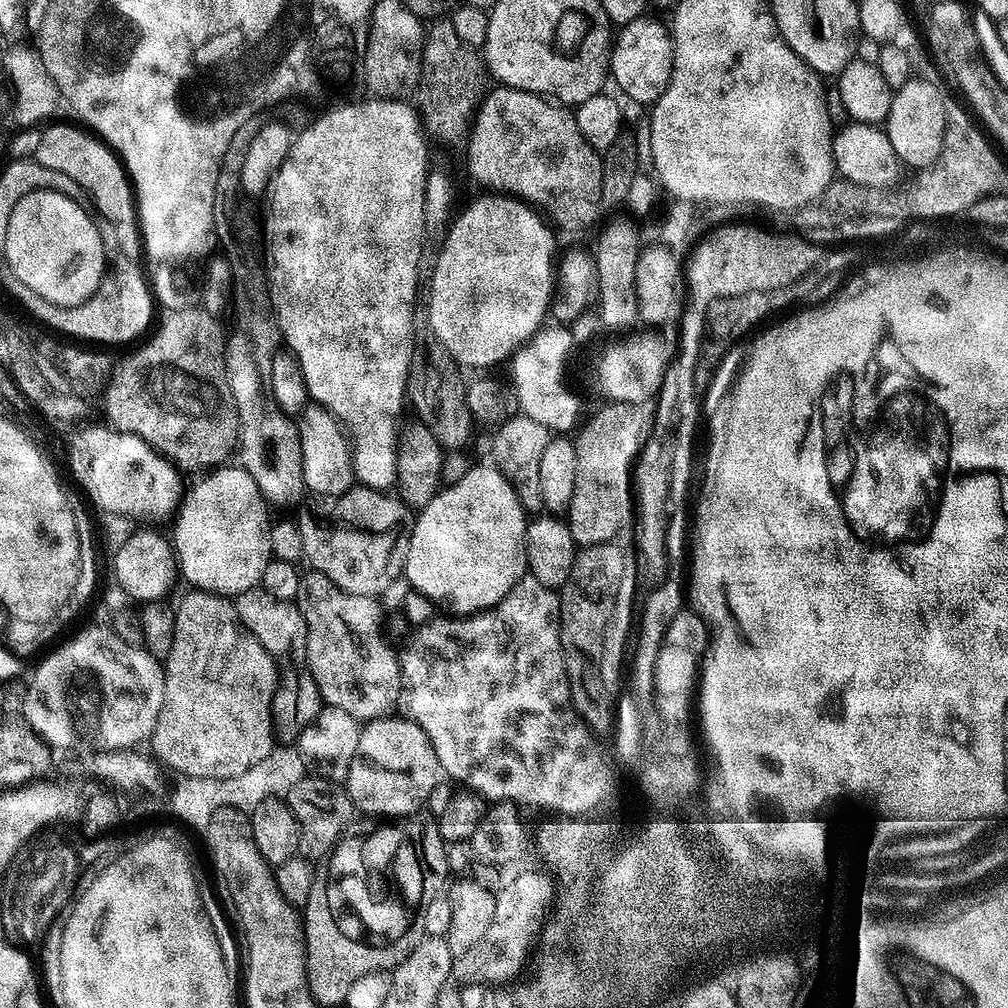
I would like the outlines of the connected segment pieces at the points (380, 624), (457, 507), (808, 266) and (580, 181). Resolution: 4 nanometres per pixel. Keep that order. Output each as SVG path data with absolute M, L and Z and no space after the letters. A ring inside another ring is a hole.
M308 570L301 575L300 578L300 585L298 586L298 594L296 595L295 599L296 603L300 605L300 609L302 610L302 618L306 618L306 630L308 631L308 672L314 678L314 682L318 686L318 690L320 691L320 698L321 701L329 708L337 708L338 710L346 710L346 714L350 714L350 718L354 718L355 720L359 720L361 722L367 722L370 720L378 720L382 716L389 715L399 705L400 702L400 658L397 652L397 649L392 649L390 645L387 644L386 641L383 640L384 636L384 612L380 609L381 601L374 596L363 596L362 594L350 594L349 592L344 592L338 586L334 586L334 582L330 582L330 578L326 578L326 574L322 574L321 572L315 570Z
M477 463L466 474L462 474L462 478L458 478L458 482L441 487L440 491L436 493L436 497L425 508L419 509L415 513L410 542L404 555L403 579L405 581L408 579L407 587L411 591L420 592L426 598L430 598L437 609L443 610L445 613L453 616L470 616L473 612L484 612L488 608L493 608L498 602L502 602L502 598L506 598L506 594L510 594L510 590L528 572L528 555L524 549L525 527L526 511L520 504L519 496L512 488L511 482L503 476L499 468L491 463Z
M729 222L728 232L722 231L720 227L713 228L691 249L690 255L696 259L696 264L708 264L708 272L728 272L727 280L722 283L722 287L726 291L746 294L744 288L756 288L760 292L763 288L782 287L784 280L793 283L820 264L821 245L811 239L809 241L799 240L795 235L789 234L785 240L772 240L772 230L769 230L765 236L760 236L760 226L757 226L752 232L744 232L744 222Z
M496 86L480 101L467 140L468 172L478 183L489 184L492 187L489 189L513 194L534 206L542 204L557 229L580 232L602 215L600 203L604 162L601 153L596 152L586 138L582 138L575 115L567 107L532 92Z

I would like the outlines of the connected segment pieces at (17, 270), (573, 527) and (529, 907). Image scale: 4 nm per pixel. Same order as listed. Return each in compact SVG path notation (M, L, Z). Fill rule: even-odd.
M32 191L14 206L10 226L6 226L6 258L14 279L30 286L34 294L58 306L78 306L98 290L106 271L100 225L88 217L89 209L83 204L63 196L62 193Z
M618 400L605 405L605 408L598 409L588 421L585 419L574 436L578 470L574 474L574 498L570 498L570 506L566 509L566 523L570 534L580 546L615 541L616 535L627 524L629 527L634 516L634 465L640 455L640 449L651 434L654 419L653 409L648 404Z
M520 872L507 882L512 888L505 883L496 892L494 922L490 922L490 930L484 935L482 942L478 942L474 950L466 950L466 954L455 957L450 977L453 985L504 986L515 981L525 971L533 955L534 945L540 939L544 922L550 916L554 880L544 872Z

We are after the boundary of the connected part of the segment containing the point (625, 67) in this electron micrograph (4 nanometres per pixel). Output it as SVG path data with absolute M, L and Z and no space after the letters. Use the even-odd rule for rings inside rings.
M631 20L615 33L610 61L610 80L636 104L651 106L666 90L672 73L672 34L656 20Z

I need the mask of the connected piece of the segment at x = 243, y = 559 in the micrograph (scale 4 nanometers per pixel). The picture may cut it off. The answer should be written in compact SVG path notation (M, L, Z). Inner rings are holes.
M220 466L201 475L201 480L183 493L170 539L179 575L188 586L234 598L242 590L259 585L262 570L274 557L268 501L258 490L258 482L244 468L228 467Z

